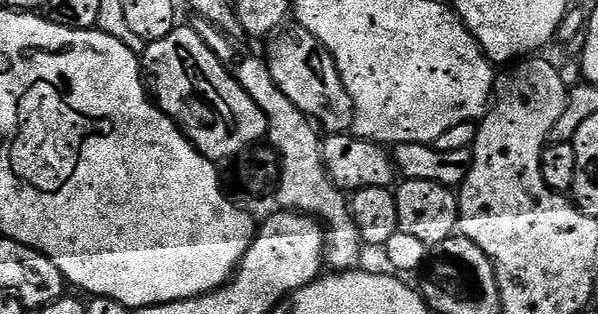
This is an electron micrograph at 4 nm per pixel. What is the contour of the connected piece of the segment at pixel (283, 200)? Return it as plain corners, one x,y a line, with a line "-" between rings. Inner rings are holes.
197,20
194,25
199,35
214,51
214,55
228,68
228,74
234,78
258,103
262,115
268,120
267,140
280,157
280,180
275,186
276,201
281,210
302,213
315,217
326,226
326,261
333,270
352,271
360,261
360,252
366,249
360,240
358,227
352,221
352,213
348,209
349,198
330,179
324,166
324,147
321,134
310,118
282,93
274,75
268,70
268,62
263,56
255,57
248,49
240,46
239,40
233,39
222,30
216,29
209,21

